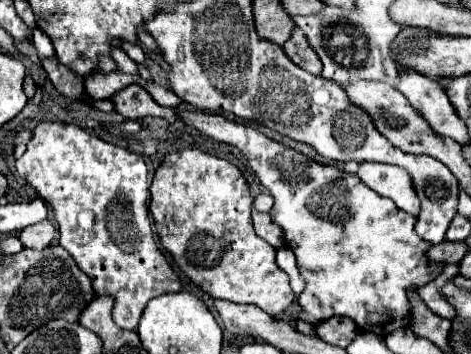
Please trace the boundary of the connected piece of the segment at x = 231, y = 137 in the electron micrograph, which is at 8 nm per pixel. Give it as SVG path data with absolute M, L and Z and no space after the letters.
M139 85L123 87L109 97L109 101L113 101L115 111L125 119L151 115L173 123L175 117L179 117L207 137L243 151L261 185L267 187L275 199L271 219L283 229L285 241L293 249L301 277L305 279L305 289L299 295L301 321L317 325L333 315L345 315L353 319L361 331L373 331L377 335L387 335L407 323L407 289L429 283L439 271L427 263L425 253L429 243L417 235L417 219L413 215L403 215L391 199L383 199L369 187L363 187L357 175L319 165L265 137L259 129L233 123L215 113L157 105Z

